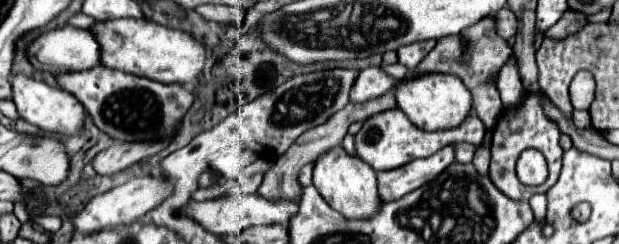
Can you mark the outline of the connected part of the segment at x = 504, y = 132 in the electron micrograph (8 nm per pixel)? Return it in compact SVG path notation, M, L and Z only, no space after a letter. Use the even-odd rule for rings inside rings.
M525 92L523 100L513 106L513 108L505 108L501 118L497 120L495 128L493 128L493 140L491 140L491 168L489 168L489 178L491 182L511 200L517 200L517 202L527 202L533 194L543 194L547 192L559 178L559 172L561 172L561 158L563 158L563 148L559 146L559 136L561 136L561 130L557 126L557 122L553 122L551 118L545 116L545 106L543 106L543 100L547 98L545 92L541 94L529 94ZM525 148L537 148L545 154L547 158L547 164L549 164L549 178L545 180L545 184L541 186L525 186L521 182L517 182L517 176L515 176L515 162L519 158L519 154L525 150Z

